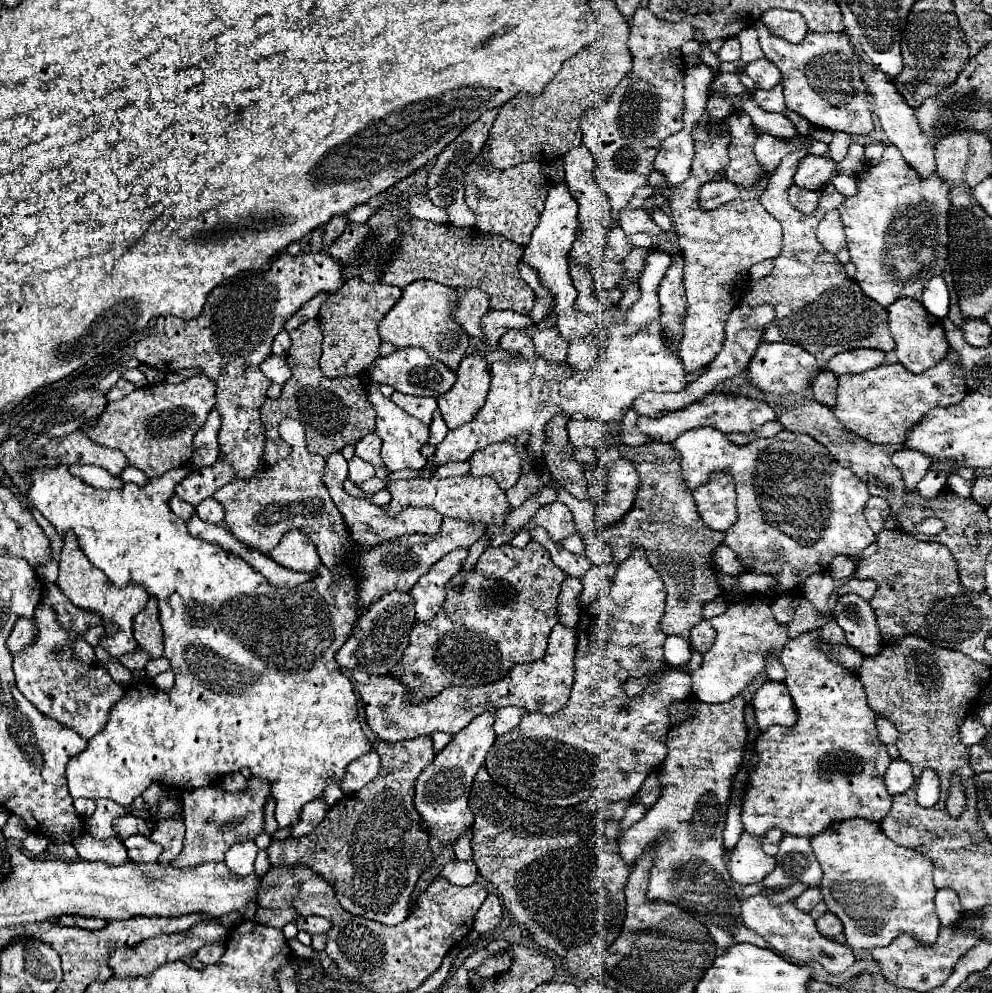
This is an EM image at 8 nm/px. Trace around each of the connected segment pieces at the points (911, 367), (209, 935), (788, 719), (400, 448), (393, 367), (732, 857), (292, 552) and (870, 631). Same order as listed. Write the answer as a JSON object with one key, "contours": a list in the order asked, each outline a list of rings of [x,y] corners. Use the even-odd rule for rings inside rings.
{"contours":[[[[898,299],[894,301],[890,307],[888,307],[888,313],[890,313],[890,331],[892,331],[892,337],[896,341],[896,355],[898,355],[898,361],[912,373],[924,373],[926,369],[938,365],[944,357],[946,357],[946,351],[948,351],[948,343],[946,343],[946,335],[944,335],[944,329],[940,325],[940,319],[932,317],[924,305],[916,299]]],[[[200,921],[198,925],[194,925],[194,929],[186,931],[186,933],[176,933],[176,935],[160,935],[154,939],[146,939],[140,945],[136,945],[134,949],[114,949],[110,953],[110,967],[114,971],[116,977],[132,977],[132,975],[148,975],[154,969],[158,969],[164,963],[170,961],[178,961],[184,959],[186,955],[196,955],[196,951],[210,943],[210,941],[222,941],[226,937],[228,929],[222,927],[220,923],[216,925],[216,921]]],[[[766,681],[752,699],[756,723],[760,731],[766,731],[770,725],[792,727],[796,723],[796,707],[784,683]]],[[[376,387],[370,389],[368,395],[370,403],[374,405],[376,411],[375,432],[378,434],[382,442],[381,457],[384,465],[390,471],[400,471],[400,469],[424,469],[424,465],[428,463],[428,459],[420,453],[420,449],[428,443],[428,427],[424,427],[422,421],[414,419],[412,415],[408,415],[406,411],[402,411],[400,407],[396,407],[390,399],[386,399],[384,395],[378,393]]],[[[406,347],[406,349],[398,349],[396,353],[388,355],[388,357],[378,357],[370,367],[368,367],[368,373],[370,377],[376,381],[376,383],[386,383],[386,385],[392,385],[396,391],[400,393],[406,393],[406,395],[418,395],[418,397],[440,397],[442,393],[446,393],[454,381],[456,381],[456,375],[446,367],[442,365],[440,361],[428,357],[428,353],[424,353],[424,349],[418,349],[418,347]]],[[[742,833],[736,849],[728,855],[726,861],[732,881],[742,885],[760,883],[774,869],[774,865],[776,865],[774,857],[762,851],[760,837],[752,837],[748,833]]],[[[292,529],[288,531],[280,543],[272,549],[270,557],[280,563],[282,567],[288,567],[292,571],[306,571],[312,573],[320,565],[320,557],[316,553],[316,545],[308,539],[306,533]]],[[[842,595],[834,609],[836,623],[844,629],[848,645],[862,655],[878,655],[882,651],[882,635],[870,603],[860,595]]]]}

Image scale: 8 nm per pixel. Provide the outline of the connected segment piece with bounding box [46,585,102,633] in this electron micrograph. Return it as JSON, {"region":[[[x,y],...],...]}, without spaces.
{"region":[[[46,585],[46,587],[48,587],[46,589],[46,601],[58,613],[58,621],[64,629],[86,633],[88,627],[98,625],[102,621],[102,617],[98,613],[92,613],[92,611],[86,611],[86,609],[72,605],[68,601],[68,597],[64,593],[60,593],[56,587],[52,587],[52,589],[50,589],[50,585]]]}

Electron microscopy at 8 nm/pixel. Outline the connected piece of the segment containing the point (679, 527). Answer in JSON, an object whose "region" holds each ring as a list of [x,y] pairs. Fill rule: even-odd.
{"region":[[[652,443],[640,447],[618,447],[620,455],[630,461],[640,473],[640,489],[632,513],[620,523],[602,531],[604,543],[612,549],[612,561],[600,567],[600,573],[612,583],[614,571],[624,557],[628,557],[628,543],[640,543],[650,559],[652,569],[658,571],[666,585],[666,613],[660,621],[660,629],[666,635],[678,635],[690,641],[690,629],[702,621],[702,607],[720,595],[716,585],[714,551],[724,543],[724,533],[704,527],[698,517],[692,491],[686,487],[680,473],[680,453],[670,443]]]}

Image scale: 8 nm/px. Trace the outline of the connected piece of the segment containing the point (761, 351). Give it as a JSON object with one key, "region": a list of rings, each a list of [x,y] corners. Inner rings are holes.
{"region":[[[762,341],[748,365],[748,371],[750,371],[752,385],[756,385],[762,391],[772,393],[774,397],[788,399],[788,397],[802,393],[804,389],[808,389],[812,385],[812,381],[818,375],[818,365],[816,365],[816,359],[798,345]]]}

